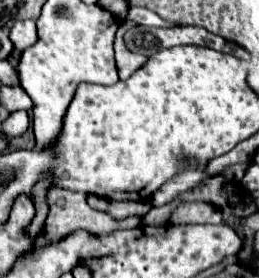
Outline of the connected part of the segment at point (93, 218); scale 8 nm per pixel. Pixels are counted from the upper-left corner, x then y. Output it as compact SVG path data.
M52 187L48 193L48 219L46 219L46 237L40 239L38 243L44 243L48 239L62 239L68 233L72 233L74 229L86 229L92 233L112 233L116 229L130 229L130 227L140 227L142 225L142 217L126 217L124 221L116 221L114 217L108 217L108 213L100 213L96 209L92 209L86 203L86 193L80 191L70 191L70 189L62 189L62 187Z

